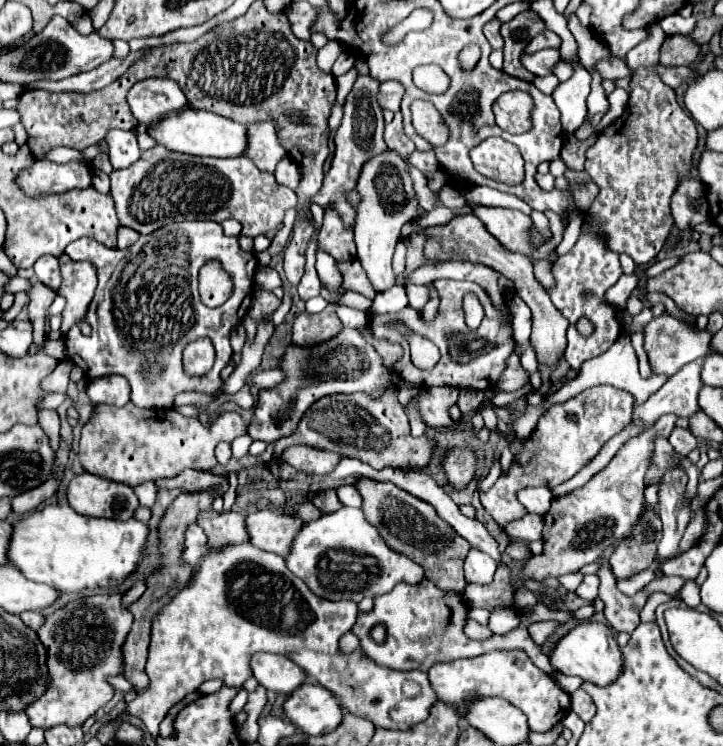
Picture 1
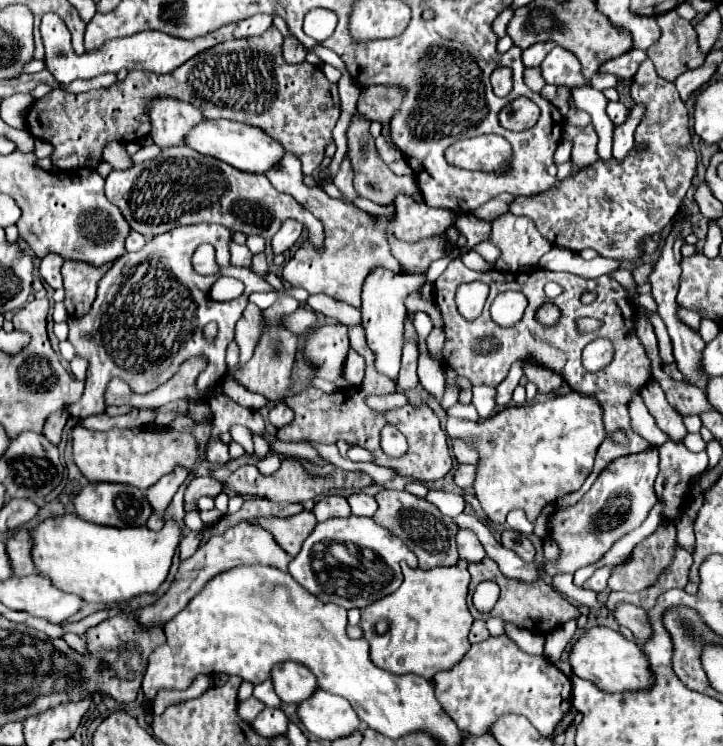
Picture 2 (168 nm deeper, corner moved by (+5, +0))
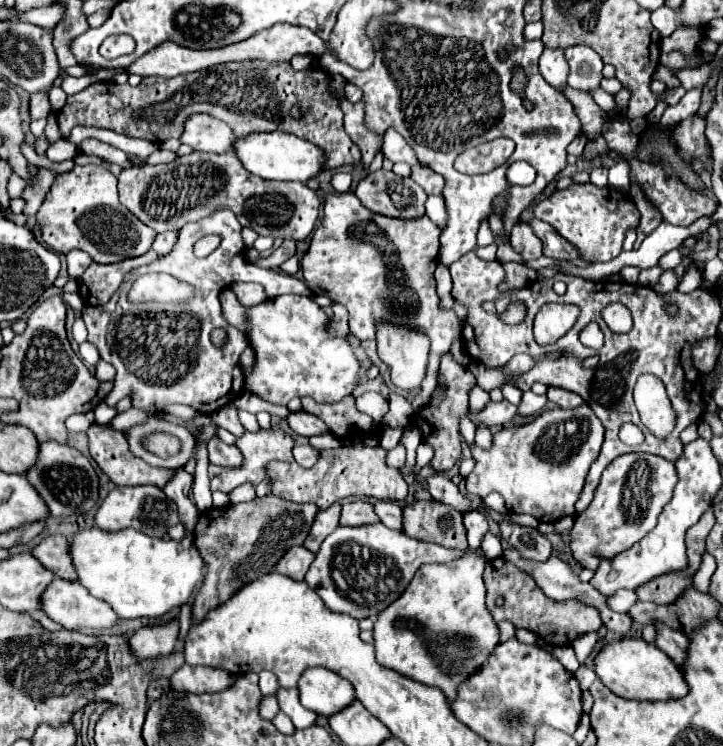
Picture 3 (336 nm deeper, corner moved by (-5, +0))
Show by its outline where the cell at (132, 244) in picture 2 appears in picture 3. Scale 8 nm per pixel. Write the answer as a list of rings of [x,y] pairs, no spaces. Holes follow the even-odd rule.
[[[168,231],[166,233],[158,233],[156,239],[154,239],[154,243],[152,243],[152,251],[156,251],[158,255],[166,255],[172,249],[176,237],[178,237],[176,231],[174,233],[168,233]]]

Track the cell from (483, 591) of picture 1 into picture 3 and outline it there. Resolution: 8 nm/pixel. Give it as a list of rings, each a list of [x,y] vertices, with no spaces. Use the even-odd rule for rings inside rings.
[[[494,559],[486,563],[484,569],[484,583],[486,583],[486,607],[490,609],[494,621],[510,621],[516,627],[524,627],[538,637],[542,637],[550,645],[570,645],[578,635],[588,631],[598,631],[602,627],[600,613],[592,605],[582,605],[582,601],[550,601],[540,587],[522,573],[518,567],[504,559]],[[496,597],[504,597],[504,605],[496,607]]]

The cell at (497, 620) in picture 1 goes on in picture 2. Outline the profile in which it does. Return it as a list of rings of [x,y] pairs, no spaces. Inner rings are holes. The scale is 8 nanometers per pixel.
[[[512,623],[506,625],[506,635],[526,653],[530,655],[542,655],[544,651],[544,635],[538,635],[538,633],[532,633],[528,629],[520,629],[520,627],[514,627]]]

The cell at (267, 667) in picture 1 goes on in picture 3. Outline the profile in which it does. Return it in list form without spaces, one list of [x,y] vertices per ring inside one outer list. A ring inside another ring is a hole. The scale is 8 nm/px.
[[[324,667],[306,669],[298,681],[298,691],[300,703],[306,709],[326,717],[354,701],[352,685],[338,673]]]

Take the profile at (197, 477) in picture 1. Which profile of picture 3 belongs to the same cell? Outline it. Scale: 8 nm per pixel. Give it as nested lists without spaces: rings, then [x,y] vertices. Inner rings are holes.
[[[338,447],[326,449],[320,453],[320,459],[314,467],[304,469],[298,463],[280,463],[266,465],[266,477],[270,479],[270,493],[294,501],[294,503],[314,503],[320,509],[330,507],[342,497],[374,497],[384,501],[402,501],[406,499],[408,485],[398,469],[386,467],[386,451],[382,447]]]

